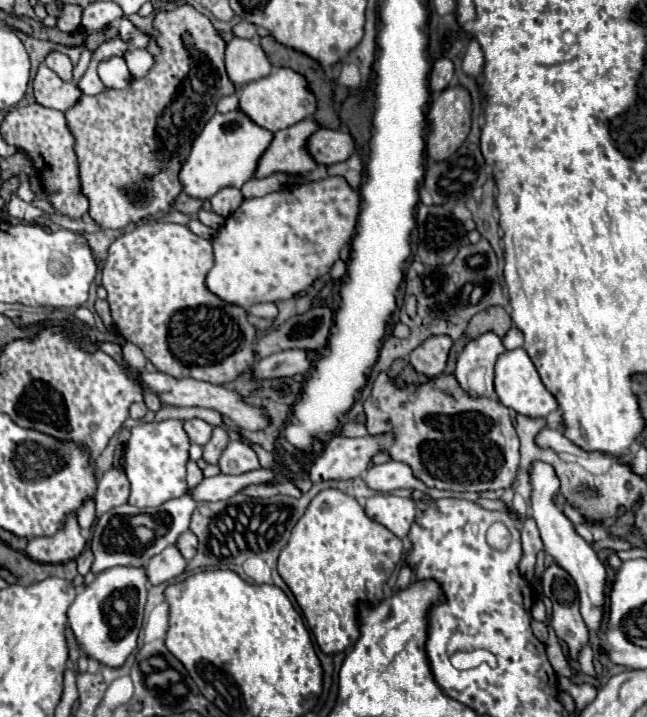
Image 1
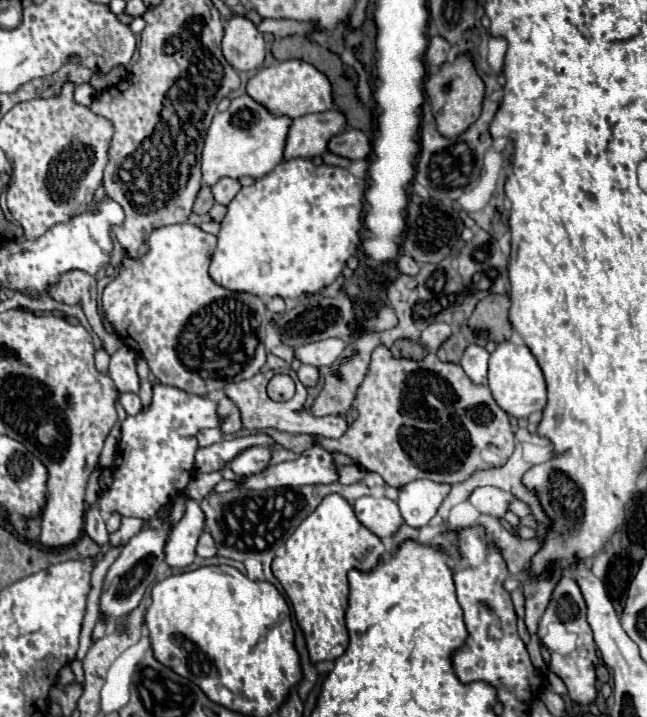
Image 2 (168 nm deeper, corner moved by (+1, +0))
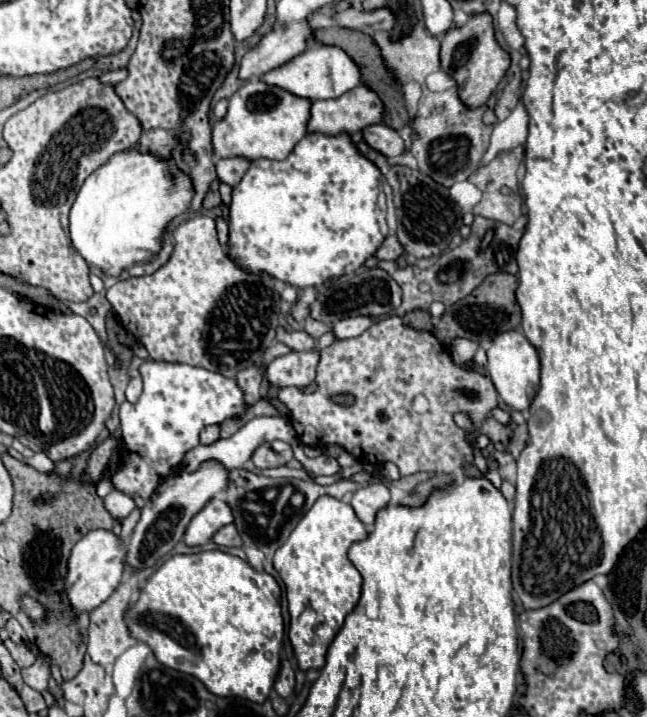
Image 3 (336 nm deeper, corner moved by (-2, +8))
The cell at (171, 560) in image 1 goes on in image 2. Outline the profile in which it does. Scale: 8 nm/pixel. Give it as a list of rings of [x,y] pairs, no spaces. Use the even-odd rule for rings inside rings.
[[[188,500],[184,518],[172,528],[172,540],[164,548],[164,562],[170,568],[186,568],[196,556],[196,542],[204,530],[204,512],[194,500]]]

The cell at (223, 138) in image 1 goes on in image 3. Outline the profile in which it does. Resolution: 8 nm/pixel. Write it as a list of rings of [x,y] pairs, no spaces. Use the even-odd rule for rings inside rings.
[[[259,78],[247,80],[231,98],[229,110],[223,120],[213,124],[213,150],[215,158],[243,156],[249,160],[271,158],[283,160],[289,156],[291,148],[305,136],[309,122],[311,100],[301,96],[291,96],[291,92],[267,84]]]

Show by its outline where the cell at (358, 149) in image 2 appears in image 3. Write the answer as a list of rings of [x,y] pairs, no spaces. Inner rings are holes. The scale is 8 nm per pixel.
[[[375,124],[363,130],[363,138],[367,140],[367,144],[375,150],[379,150],[383,156],[393,158],[393,156],[401,156],[407,146],[405,140],[399,136],[397,130],[385,126],[385,124]]]

